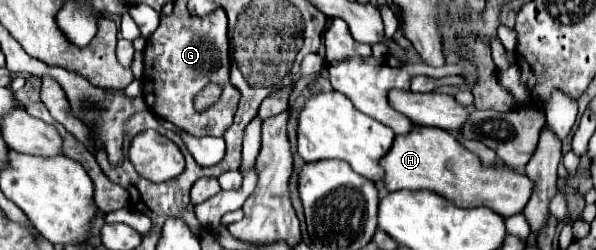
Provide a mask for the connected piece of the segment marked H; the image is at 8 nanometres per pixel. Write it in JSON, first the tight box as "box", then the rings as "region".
{"box":[381,128,531,218],"region":[[[415,128],[405,136],[397,136],[393,148],[387,156],[383,156],[381,166],[385,170],[385,188],[387,190],[431,190],[457,206],[473,208],[487,206],[499,212],[503,218],[515,216],[523,212],[527,200],[531,198],[531,178],[525,174],[507,168],[505,164],[481,164],[479,156],[469,152],[463,144],[459,144],[447,130],[439,128]]]}

